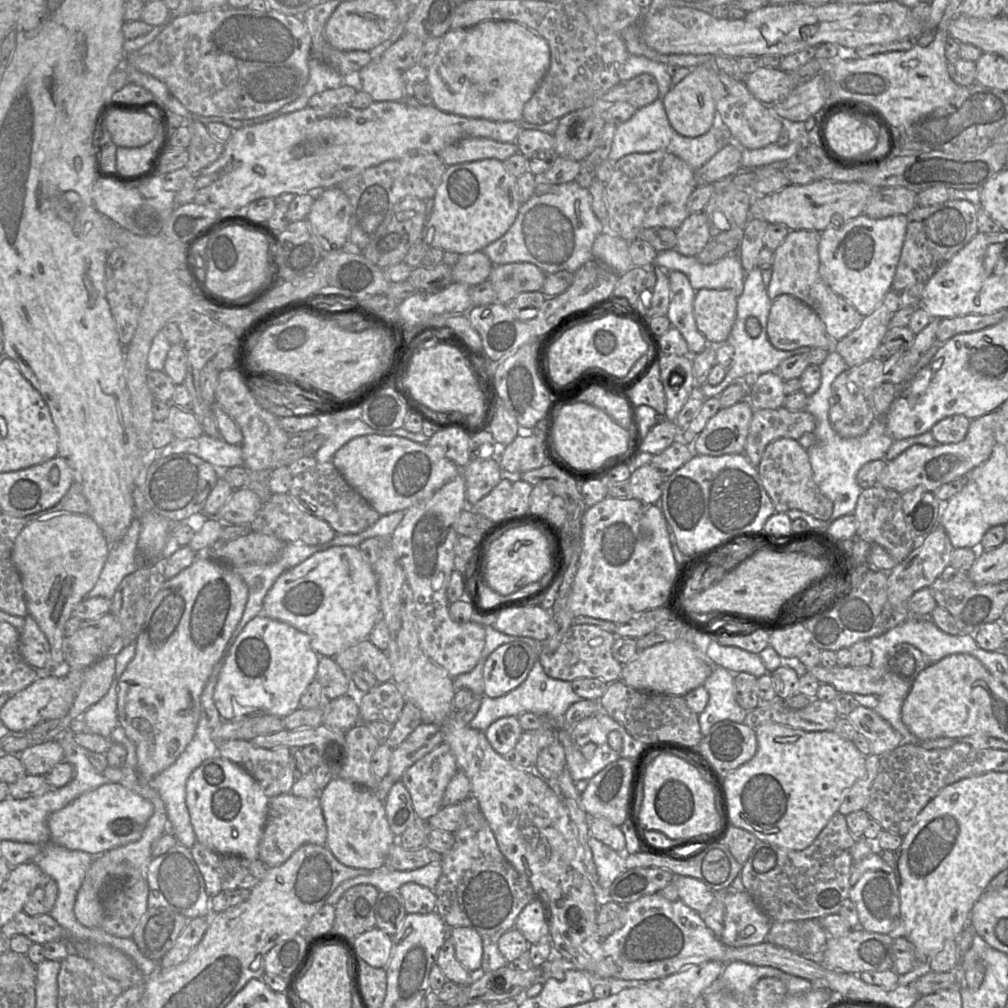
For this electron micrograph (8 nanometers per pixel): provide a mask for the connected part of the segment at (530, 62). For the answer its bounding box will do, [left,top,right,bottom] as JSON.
[427,20,549,122]

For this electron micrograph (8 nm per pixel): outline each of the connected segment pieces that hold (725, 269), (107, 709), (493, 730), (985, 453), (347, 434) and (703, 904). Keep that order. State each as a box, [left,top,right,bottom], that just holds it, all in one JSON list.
[[654,249,746,297],[83,676,119,738],[485,717,523,756],[877,411,996,494],[290,419,429,463],[671,875,715,913]]

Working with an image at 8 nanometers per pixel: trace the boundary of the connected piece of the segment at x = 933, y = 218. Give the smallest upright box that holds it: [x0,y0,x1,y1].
[891,200,978,293]

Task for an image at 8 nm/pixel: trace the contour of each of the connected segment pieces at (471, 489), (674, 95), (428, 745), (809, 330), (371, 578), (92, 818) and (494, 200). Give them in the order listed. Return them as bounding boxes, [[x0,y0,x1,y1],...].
[[460,457,504,507],[663,64,718,137],[388,723,444,781],[767,294,835,350],[262,546,381,657],[48,784,153,856],[425,159,519,255]]

